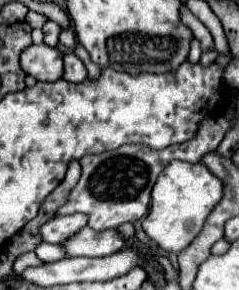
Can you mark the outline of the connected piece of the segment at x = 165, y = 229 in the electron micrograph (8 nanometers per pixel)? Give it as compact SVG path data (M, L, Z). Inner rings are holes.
M171 162L165 172L157 178L157 184L153 186L151 194L151 208L147 218L143 220L145 234L155 240L165 252L177 254L189 242L201 232L205 218L213 210L213 206L221 200L223 184L217 176L209 172L209 168L203 162L191 164L191 162Z

